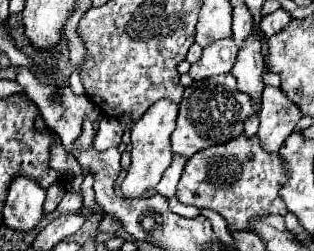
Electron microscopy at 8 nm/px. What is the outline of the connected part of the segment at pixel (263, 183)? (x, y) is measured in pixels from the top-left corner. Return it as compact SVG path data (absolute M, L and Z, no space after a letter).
M242 133L238 139L230 139L230 143L208 147L206 151L192 155L180 177L176 197L184 205L218 211L226 219L228 231L238 233L252 231L250 223L254 219L268 215L284 217L288 213L286 203L282 203L282 197L278 195L284 185L286 165L282 163L280 153L270 155L270 151L262 151L262 145L258 145L258 135L246 137L246 133Z

